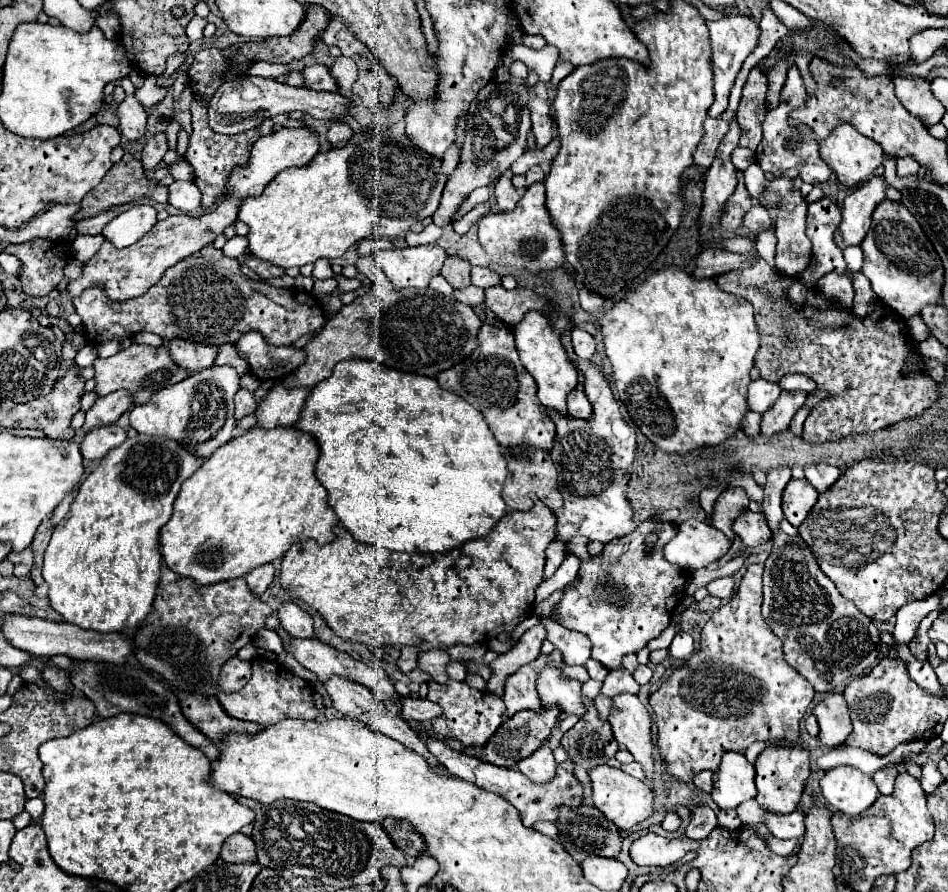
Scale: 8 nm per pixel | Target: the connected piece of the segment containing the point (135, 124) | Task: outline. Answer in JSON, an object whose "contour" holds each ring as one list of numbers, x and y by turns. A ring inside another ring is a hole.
{"contour":[[134,95,126,97,118,107,120,131,128,141,138,141,146,133,146,111]]}

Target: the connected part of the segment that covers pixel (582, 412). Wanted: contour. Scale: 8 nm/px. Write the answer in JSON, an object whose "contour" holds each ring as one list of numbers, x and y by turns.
{"contour":[[574,389,570,393,570,397,566,397,566,403,568,403,568,413,572,417,582,417,582,419,588,419,592,415,592,405,590,401,586,399,584,391,582,389]]}

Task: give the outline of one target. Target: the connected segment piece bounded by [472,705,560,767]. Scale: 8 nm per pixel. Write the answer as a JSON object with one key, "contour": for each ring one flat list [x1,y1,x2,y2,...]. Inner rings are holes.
{"contour":[[556,705,542,707,542,711,518,711,518,715,512,715,508,721,502,723,502,727,498,727,498,731,488,739,488,743,480,751,474,749,472,755,476,755,476,757,480,755,484,761,494,763,494,765,514,767,518,763,518,759,532,755,540,745,544,745,552,727,558,723,558,719,560,719,560,707,556,707]]}

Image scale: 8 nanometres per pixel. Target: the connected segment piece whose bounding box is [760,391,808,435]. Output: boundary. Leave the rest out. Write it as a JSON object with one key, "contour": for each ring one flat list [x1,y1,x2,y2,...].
{"contour":[[782,391,774,407,770,407,770,411,762,415,760,433,774,435,778,431,786,431,794,413,806,403,806,397,808,397,806,391]]}

